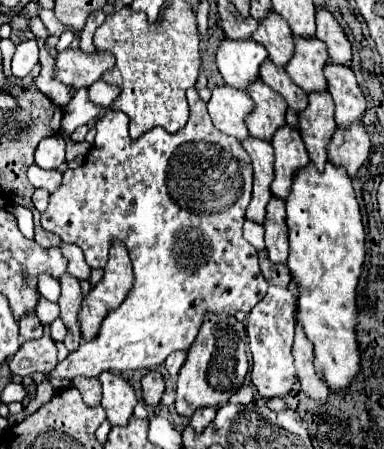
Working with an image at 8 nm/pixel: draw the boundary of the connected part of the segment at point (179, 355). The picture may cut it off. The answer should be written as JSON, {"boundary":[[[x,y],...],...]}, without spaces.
{"boundary":[[[175,352],[175,354],[167,356],[167,360],[165,360],[165,368],[167,368],[167,372],[171,374],[171,378],[177,376],[179,368],[181,368],[183,362],[185,362],[185,356],[187,356],[187,352]]]}

